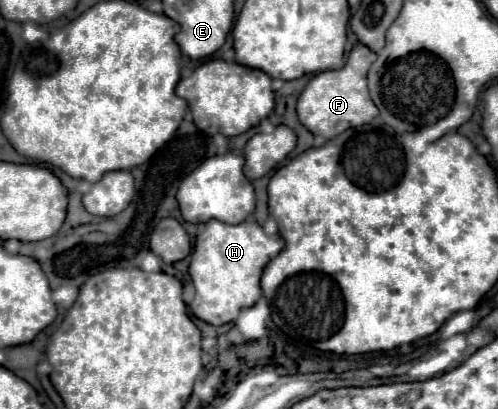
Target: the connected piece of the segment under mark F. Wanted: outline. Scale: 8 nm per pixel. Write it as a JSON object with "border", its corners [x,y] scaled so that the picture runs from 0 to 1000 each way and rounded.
{"border":[[[717,110],[701,130],[697,154],[685,169],[649,174],[633,183],[600,232],[596,247],[600,296],[629,330],[649,330],[653,340],[669,340],[685,320],[697,320],[705,311],[725,311],[745,301],[761,281],[753,252],[741,242],[741,218],[737,218],[737,174],[753,144],[757,134],[749,125],[741,125],[733,110]]]}

